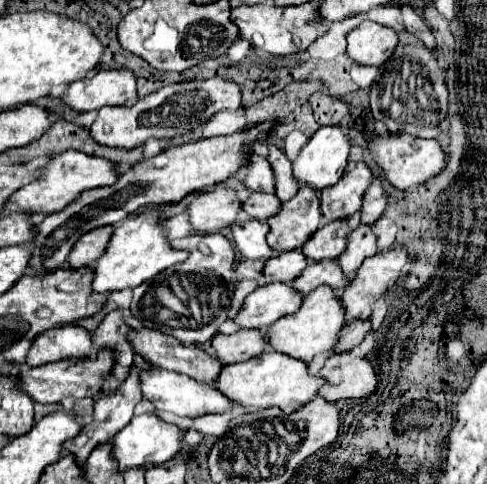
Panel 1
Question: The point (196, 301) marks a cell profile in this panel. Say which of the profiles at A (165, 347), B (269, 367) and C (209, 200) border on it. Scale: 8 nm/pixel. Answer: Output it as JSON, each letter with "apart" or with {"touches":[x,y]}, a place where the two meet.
{"A":{"touches":[171,336]},"B":"apart","C":{"touches":[204,232]}}

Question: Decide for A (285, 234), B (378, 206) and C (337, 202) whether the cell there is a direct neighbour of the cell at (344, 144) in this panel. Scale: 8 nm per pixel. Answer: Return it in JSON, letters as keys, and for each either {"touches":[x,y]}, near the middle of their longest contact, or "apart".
{"A":{"touches":[310,186]},"B":"apart","C":{"touches":[339,180]}}

